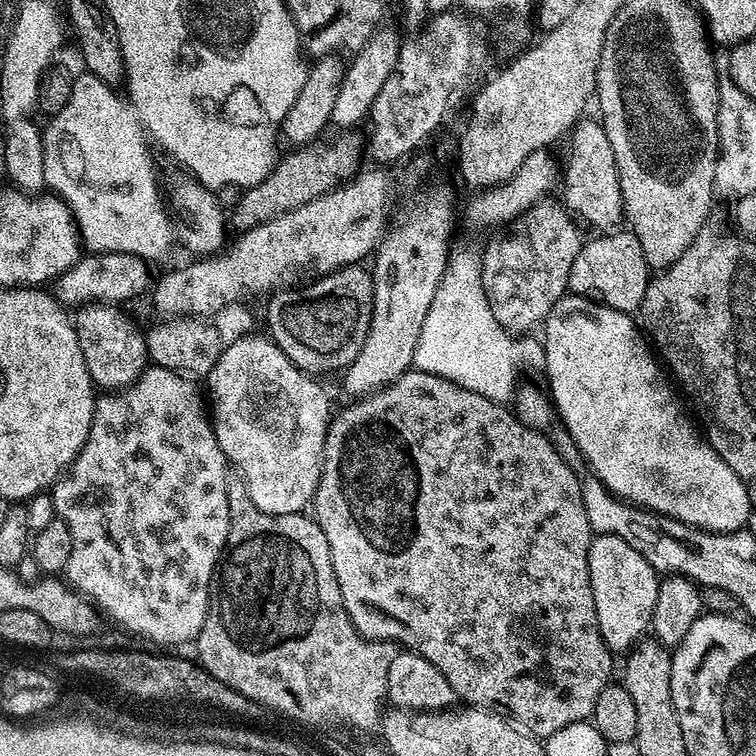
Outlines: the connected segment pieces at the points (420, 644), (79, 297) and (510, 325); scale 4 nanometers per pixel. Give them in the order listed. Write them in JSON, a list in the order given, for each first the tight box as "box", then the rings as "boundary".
[{"box":[314,370,614,738],"boundary":[[[409,370],[403,372],[393,384],[387,384],[386,387],[380,388],[377,392],[348,402],[348,405],[336,417],[331,417],[328,420],[328,433],[324,443],[324,465],[314,497],[314,509],[316,508],[314,519],[316,525],[322,530],[322,534],[326,534],[326,542],[330,546],[330,562],[334,566],[334,578],[338,578],[338,590],[342,594],[344,609],[350,618],[350,622],[354,622],[354,626],[361,636],[366,637],[367,640],[391,640],[401,649],[417,652],[419,656],[426,658],[426,662],[434,662],[434,666],[438,666],[438,670],[442,670],[446,682],[450,682],[450,686],[456,692],[457,697],[465,705],[474,708],[486,708],[490,712],[499,712],[509,721],[519,725],[523,731],[537,738],[547,738],[568,723],[582,723],[591,717],[594,702],[598,702],[598,694],[602,694],[602,690],[613,679],[612,660],[614,660],[614,654],[600,636],[598,614],[594,610],[594,590],[590,590],[588,551],[592,545],[594,533],[590,526],[590,518],[586,518],[586,502],[582,502],[582,480],[581,477],[576,477],[575,470],[560,457],[559,450],[544,435],[545,433],[541,429],[532,428],[521,422],[515,411],[499,400],[482,398],[482,394],[474,394],[474,390],[466,390],[438,374]]]},{"box":[54,252,149,310],"boundary":[[[93,252],[81,255],[54,281],[54,295],[65,309],[79,310],[90,304],[123,305],[123,300],[132,300],[149,291],[149,265],[134,254],[118,254],[117,252]]]},{"box":[482,198,581,334],"boundary":[[[545,198],[517,216],[512,233],[500,241],[492,240],[482,248],[482,282],[494,318],[509,334],[528,334],[532,327],[543,325],[554,302],[568,292],[570,266],[580,253],[581,229],[563,203]]]}]

